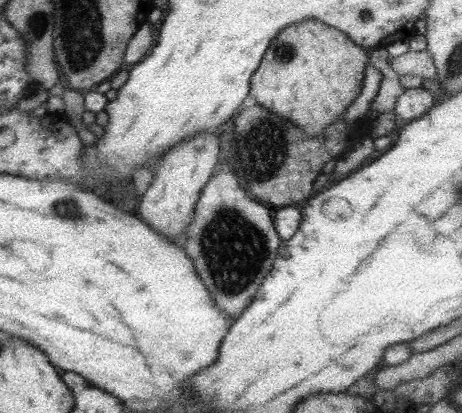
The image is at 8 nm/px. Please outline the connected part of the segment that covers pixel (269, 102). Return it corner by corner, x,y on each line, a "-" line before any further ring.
302,20
298,24
290,24
282,28
270,46
266,47
256,70
249,80
249,94
256,104
264,104
262,108
276,112
302,129
308,136
321,133
332,120
344,114
345,108
353,102
363,79
363,70
366,68
368,51
356,44
352,44
342,32
314,20

